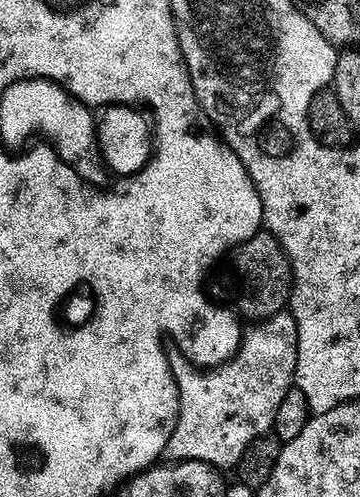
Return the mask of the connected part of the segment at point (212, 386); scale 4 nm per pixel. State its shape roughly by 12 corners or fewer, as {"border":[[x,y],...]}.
{"border":[[253,341],[183,377],[164,456],[233,467],[272,430]]}

